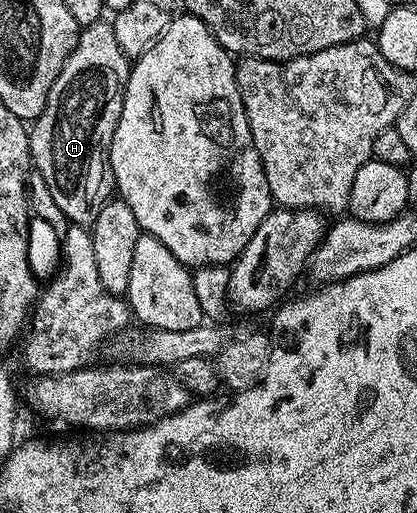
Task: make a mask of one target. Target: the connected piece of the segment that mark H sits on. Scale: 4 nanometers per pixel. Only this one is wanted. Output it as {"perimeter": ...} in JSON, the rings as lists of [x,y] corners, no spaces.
{"perimeter":[[[100,20],[82,27],[73,52],[49,92],[45,108],[30,127],[34,173],[49,184],[57,208],[61,208],[68,223],[76,226],[93,225],[101,208],[113,197],[115,177],[109,152],[121,116],[128,73],[129,59],[117,46],[110,21]]]}

